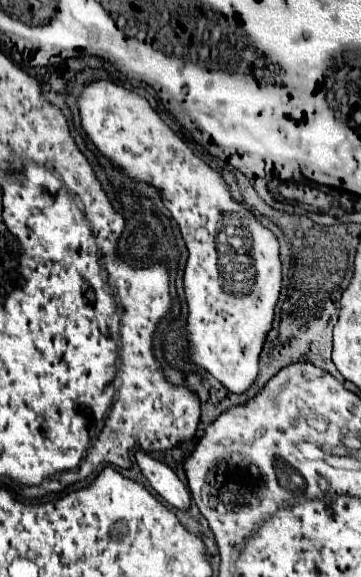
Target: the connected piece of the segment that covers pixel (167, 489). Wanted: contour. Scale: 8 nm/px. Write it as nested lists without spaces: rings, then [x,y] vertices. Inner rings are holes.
[[[135,452],[135,460],[137,466],[141,470],[141,474],[149,480],[151,488],[171,506],[179,508],[179,510],[187,510],[191,504],[191,494],[187,490],[187,486],[177,478],[177,474],[163,462],[151,458],[145,452]]]

